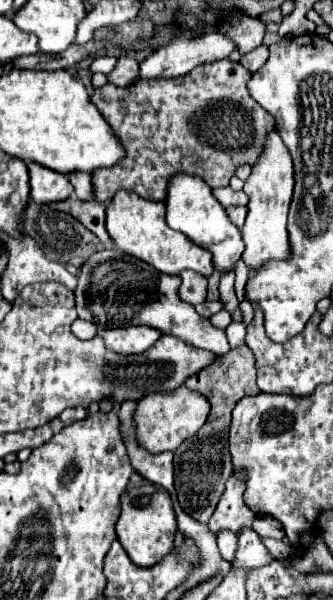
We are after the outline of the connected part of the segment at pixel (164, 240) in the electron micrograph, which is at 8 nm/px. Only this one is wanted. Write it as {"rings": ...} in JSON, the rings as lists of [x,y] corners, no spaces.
{"rings":[[[119,191],[107,205],[107,233],[121,251],[143,259],[145,263],[151,263],[157,271],[163,271],[167,275],[179,275],[185,269],[197,271],[203,277],[209,277],[213,273],[211,253],[191,243],[191,239],[187,239],[183,233],[167,227],[165,203],[161,201],[157,203],[143,199],[131,191]]]}

